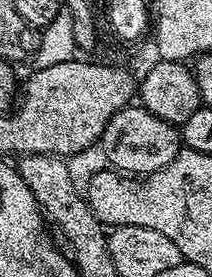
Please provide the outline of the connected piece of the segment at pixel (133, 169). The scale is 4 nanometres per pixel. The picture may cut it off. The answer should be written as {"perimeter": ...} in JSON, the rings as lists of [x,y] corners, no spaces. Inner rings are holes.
{"perimeter":[[[132,103],[109,119],[102,145],[110,168],[124,175],[146,175],[173,163],[181,148],[181,133],[176,126],[144,109],[142,104]]]}

